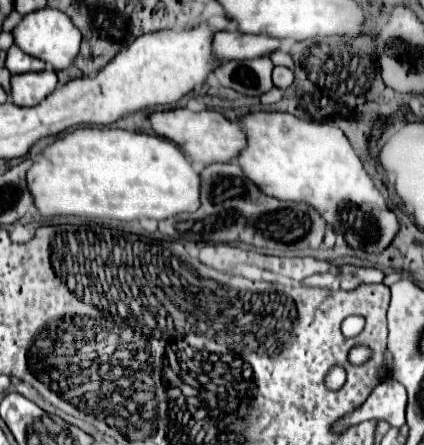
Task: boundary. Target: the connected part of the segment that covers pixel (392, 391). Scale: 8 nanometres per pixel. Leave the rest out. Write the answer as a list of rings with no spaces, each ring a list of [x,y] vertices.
[[[388,379],[374,387],[370,397],[348,417],[344,417],[338,425],[358,425],[362,421],[388,421],[390,427],[402,427],[406,423],[405,410],[407,405],[407,392],[405,387]]]

